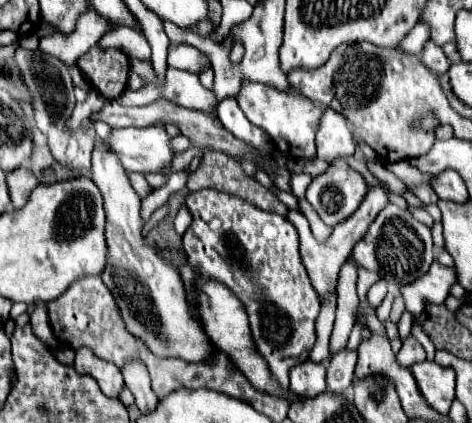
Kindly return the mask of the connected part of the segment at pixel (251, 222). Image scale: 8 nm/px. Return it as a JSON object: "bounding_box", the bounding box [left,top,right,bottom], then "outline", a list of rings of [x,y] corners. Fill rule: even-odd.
{"bounding_box":[181,190,321,388],"outline":[[[215,190],[191,192],[185,206],[193,216],[191,226],[183,234],[183,250],[191,264],[181,270],[181,279],[193,314],[200,320],[195,300],[197,278],[203,276],[225,282],[231,292],[247,304],[257,350],[265,356],[279,384],[289,388],[289,368],[309,358],[315,344],[315,320],[321,310],[319,298],[299,258],[295,226],[279,214],[263,212],[241,198]],[[221,254],[229,254],[229,262]]]}

